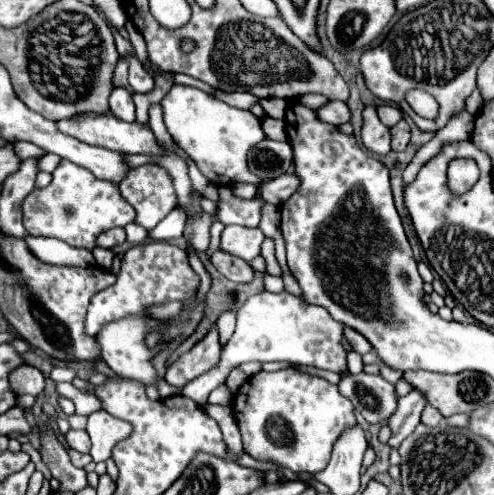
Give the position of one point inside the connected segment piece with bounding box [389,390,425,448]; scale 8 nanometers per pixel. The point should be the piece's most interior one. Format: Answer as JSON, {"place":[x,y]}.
{"place":[406,417]}

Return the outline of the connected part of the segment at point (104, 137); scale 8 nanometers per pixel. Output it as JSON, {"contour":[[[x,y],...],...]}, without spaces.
{"contour":[[[111,114],[103,116],[87,116],[87,120],[79,120],[79,124],[71,124],[71,120],[61,120],[59,130],[67,132],[69,136],[75,136],[77,140],[83,140],[85,144],[91,146],[101,146],[113,152],[125,152],[125,154],[147,154],[147,156],[163,156],[165,150],[163,146],[155,140],[149,124],[139,124],[139,122],[121,122],[115,120]]]}

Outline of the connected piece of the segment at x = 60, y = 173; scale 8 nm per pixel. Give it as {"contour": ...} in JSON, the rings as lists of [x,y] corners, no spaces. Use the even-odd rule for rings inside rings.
{"contour":[[[61,160],[53,172],[53,182],[43,190],[33,190],[23,202],[23,226],[31,236],[59,238],[75,248],[93,250],[97,236],[115,226],[127,226],[133,222],[135,210],[123,200],[119,184],[111,180],[99,180],[87,168],[81,168],[69,160]]]}

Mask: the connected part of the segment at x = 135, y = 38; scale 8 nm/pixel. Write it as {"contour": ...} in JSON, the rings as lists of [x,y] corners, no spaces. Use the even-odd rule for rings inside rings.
{"contour":[[[131,20],[127,21],[125,28],[129,33],[129,40],[135,49],[139,61],[141,63],[145,62],[145,60],[150,61],[145,40],[143,40],[141,33],[137,32],[138,30]]]}

